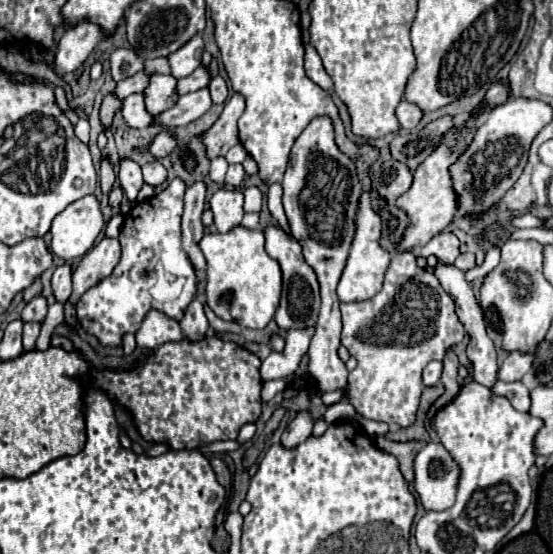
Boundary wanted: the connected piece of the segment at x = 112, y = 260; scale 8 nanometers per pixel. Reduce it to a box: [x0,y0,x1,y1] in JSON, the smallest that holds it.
[66,238,120,326]

